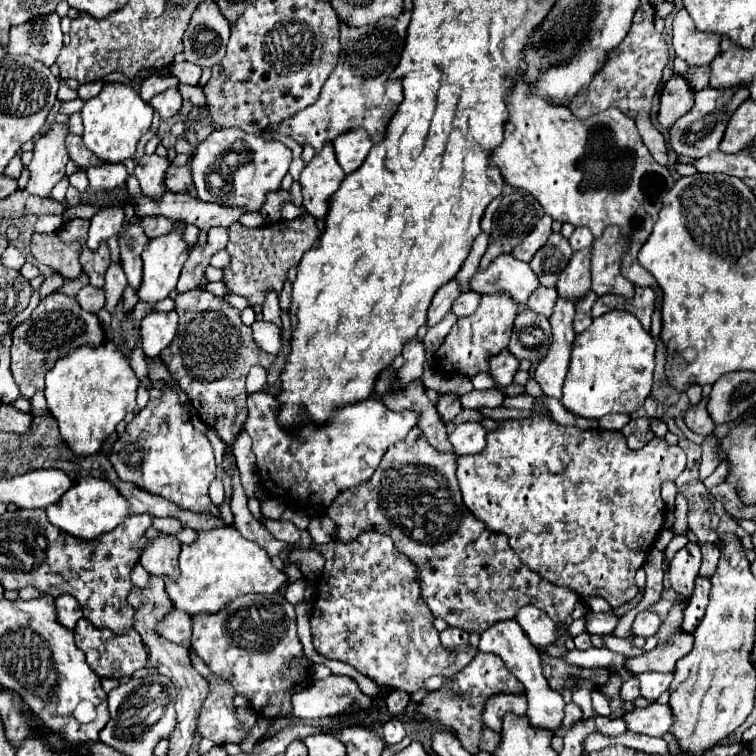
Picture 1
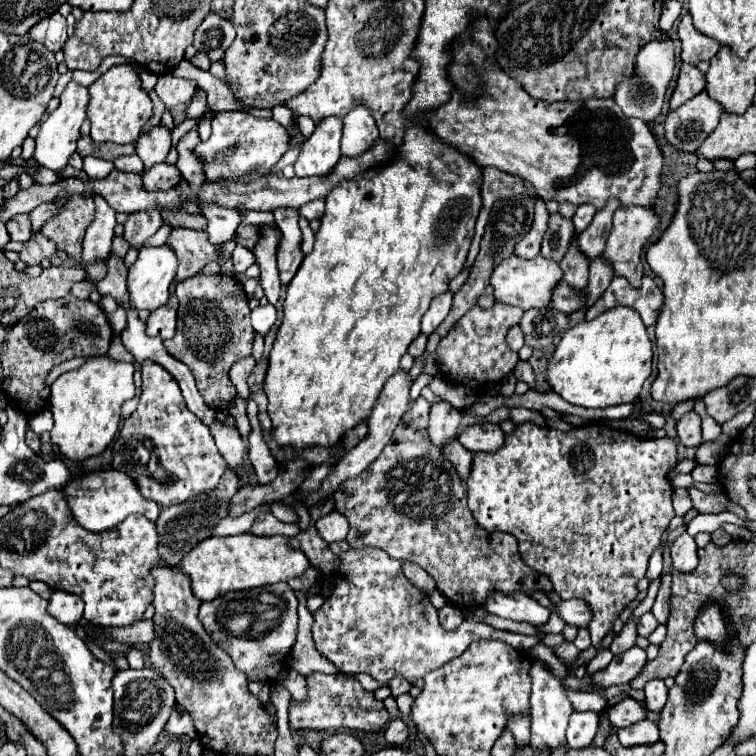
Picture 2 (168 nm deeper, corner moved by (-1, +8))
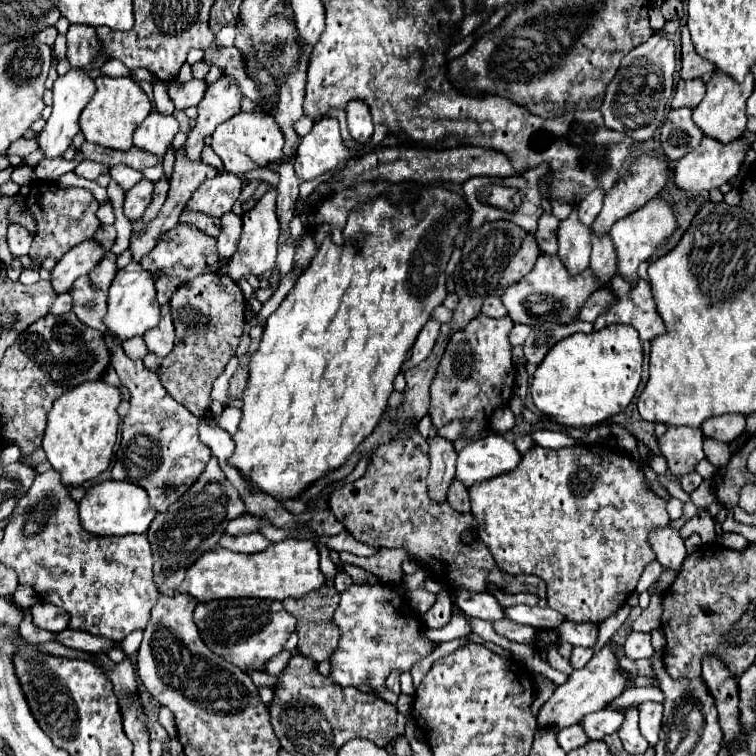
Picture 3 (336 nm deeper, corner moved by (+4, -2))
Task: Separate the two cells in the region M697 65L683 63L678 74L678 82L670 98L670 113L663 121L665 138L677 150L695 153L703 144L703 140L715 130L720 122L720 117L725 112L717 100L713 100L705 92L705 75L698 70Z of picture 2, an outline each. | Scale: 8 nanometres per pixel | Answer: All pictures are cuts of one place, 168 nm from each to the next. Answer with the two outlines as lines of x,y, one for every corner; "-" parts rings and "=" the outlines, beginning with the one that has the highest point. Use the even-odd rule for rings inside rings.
683,63
678,74
678,82
670,98
670,110
676,110
682,104
694,98
694,96
705,91
706,80
705,75
698,70
697,65
=
700,92
665,117
665,138
677,150
695,153
715,130
724,112
721,104
710,98
708,92

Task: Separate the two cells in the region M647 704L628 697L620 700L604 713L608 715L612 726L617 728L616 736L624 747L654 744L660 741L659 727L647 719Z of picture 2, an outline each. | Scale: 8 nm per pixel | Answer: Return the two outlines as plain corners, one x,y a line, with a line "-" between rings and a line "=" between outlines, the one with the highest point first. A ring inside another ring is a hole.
631,697
620,700
618,704
605,708
604,711
612,726
616,728
625,728
631,724
637,724
641,720
646,720
648,712
647,704
638,702
=
648,719
625,728
617,728
616,736
624,747
648,745
660,741
659,727

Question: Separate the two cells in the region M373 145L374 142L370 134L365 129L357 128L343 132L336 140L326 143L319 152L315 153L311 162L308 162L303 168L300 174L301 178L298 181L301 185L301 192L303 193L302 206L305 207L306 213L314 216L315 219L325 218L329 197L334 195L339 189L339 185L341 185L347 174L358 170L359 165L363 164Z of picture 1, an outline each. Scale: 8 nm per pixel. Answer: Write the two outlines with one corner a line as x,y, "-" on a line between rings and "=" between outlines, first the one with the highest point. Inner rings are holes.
350,129
332,141
337,162
345,175
358,170
369,155
374,142
365,129
=
326,143
315,153
300,174
299,184
303,193
303,205
306,213
315,219
324,219
327,215
329,197
339,189
345,178
345,172
337,162
333,143

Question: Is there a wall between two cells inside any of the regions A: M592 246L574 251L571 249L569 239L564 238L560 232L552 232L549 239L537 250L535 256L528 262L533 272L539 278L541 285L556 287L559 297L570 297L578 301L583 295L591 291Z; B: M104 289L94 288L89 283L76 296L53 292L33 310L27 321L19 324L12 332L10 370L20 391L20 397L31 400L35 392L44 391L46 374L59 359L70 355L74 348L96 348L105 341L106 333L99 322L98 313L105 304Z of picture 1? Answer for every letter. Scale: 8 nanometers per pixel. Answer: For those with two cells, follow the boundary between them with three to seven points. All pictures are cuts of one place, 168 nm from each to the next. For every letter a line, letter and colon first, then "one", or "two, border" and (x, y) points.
A: two, border (573, 250), (568, 262), (558, 276), (556, 286)
B: two, border (74, 297), (76, 302), (86, 311), (95, 313)

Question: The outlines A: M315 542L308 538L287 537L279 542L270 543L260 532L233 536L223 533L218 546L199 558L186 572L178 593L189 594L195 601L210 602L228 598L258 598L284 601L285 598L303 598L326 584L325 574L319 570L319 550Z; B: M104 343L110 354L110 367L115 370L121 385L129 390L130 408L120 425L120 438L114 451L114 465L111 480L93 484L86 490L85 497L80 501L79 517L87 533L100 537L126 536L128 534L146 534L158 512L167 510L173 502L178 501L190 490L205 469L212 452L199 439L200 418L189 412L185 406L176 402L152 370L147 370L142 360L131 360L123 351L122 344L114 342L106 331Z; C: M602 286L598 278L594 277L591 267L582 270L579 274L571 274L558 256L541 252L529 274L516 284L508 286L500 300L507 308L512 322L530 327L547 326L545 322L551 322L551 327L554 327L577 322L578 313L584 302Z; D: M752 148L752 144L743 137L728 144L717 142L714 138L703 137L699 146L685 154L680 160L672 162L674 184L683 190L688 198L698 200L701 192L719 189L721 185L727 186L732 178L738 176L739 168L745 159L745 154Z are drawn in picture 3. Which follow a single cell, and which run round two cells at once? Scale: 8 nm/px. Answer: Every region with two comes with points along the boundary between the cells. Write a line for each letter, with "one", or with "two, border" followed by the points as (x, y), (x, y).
A: two, border (270, 543), (264, 549), (252, 553), (232, 551), (218, 546)
B: two, border (112, 479), (130, 481), (139, 485), (146, 492), (149, 502), (158, 511)
C: one
D: one

